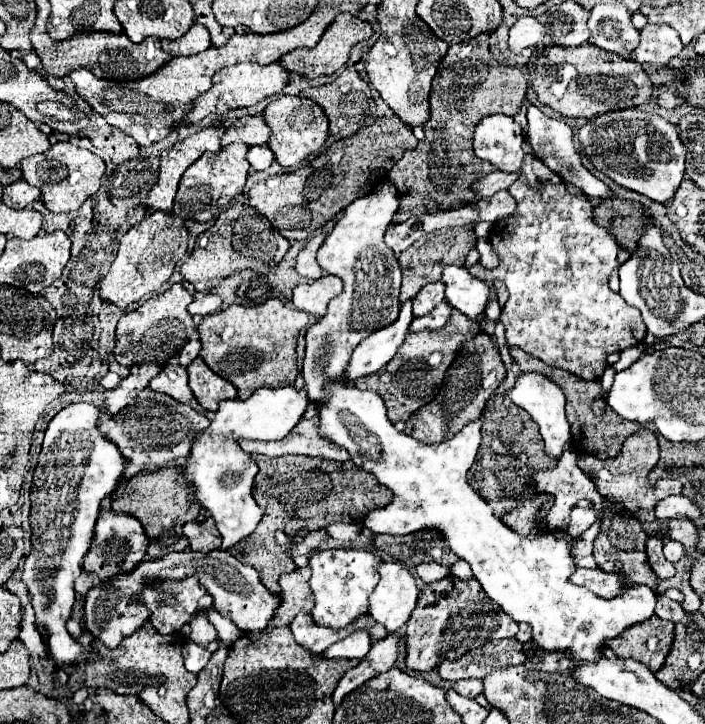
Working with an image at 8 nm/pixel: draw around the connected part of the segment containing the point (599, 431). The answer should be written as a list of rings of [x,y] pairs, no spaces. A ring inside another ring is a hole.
[[[511,347],[509,349],[511,357],[519,363],[521,371],[523,373],[529,373],[529,371],[539,371],[543,375],[547,375],[549,379],[553,379],[555,383],[559,383],[565,391],[565,397],[567,397],[567,421],[571,423],[571,435],[573,435],[573,449],[577,453],[587,453],[587,455],[597,455],[599,459],[611,459],[611,457],[617,457],[619,451],[621,451],[621,445],[623,441],[627,439],[627,423],[623,417],[617,417],[609,407],[605,409],[605,413],[601,417],[595,417],[593,411],[591,411],[591,403],[593,399],[601,397],[603,391],[601,391],[601,385],[599,381],[583,381],[581,377],[573,377],[573,373],[565,373],[563,369],[553,369],[549,365],[545,365],[543,361],[537,361],[535,357],[531,357],[529,353],[525,353],[523,349],[517,349],[517,347]]]

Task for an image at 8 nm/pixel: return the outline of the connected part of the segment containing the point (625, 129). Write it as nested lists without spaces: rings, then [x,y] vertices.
[[[623,109],[589,119],[577,133],[579,145],[593,167],[605,173],[617,185],[637,191],[657,203],[673,199],[685,175],[685,145],[675,125],[655,113],[641,109]]]

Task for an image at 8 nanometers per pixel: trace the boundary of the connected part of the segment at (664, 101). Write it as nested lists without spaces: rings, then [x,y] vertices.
[[[661,87],[661,89],[659,89],[659,99],[657,99],[657,103],[663,105],[663,107],[667,107],[667,109],[673,109],[675,105],[679,105],[679,99],[675,97],[675,93],[673,93],[671,89]]]

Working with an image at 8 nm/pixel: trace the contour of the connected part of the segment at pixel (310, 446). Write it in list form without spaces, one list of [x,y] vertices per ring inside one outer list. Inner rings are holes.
[[[317,417],[313,419],[301,419],[289,433],[289,437],[283,437],[279,441],[243,441],[241,447],[247,453],[261,453],[269,457],[277,455],[307,455],[307,457],[321,457],[321,459],[335,459],[335,461],[347,461],[349,453],[337,445],[331,445],[327,439],[319,437],[317,433]]]

